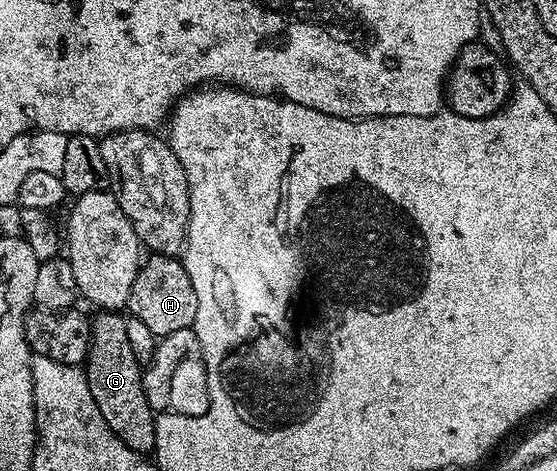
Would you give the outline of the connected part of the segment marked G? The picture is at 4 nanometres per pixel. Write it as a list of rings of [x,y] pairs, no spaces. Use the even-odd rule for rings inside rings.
[[[98,311],[91,320],[91,338],[89,357],[86,358],[83,371],[87,386],[91,386],[91,398],[103,414],[103,422],[133,452],[152,453],[155,446],[155,422],[157,416],[147,402],[143,390],[143,364],[135,358],[131,342],[127,342],[127,319],[120,311]]]

